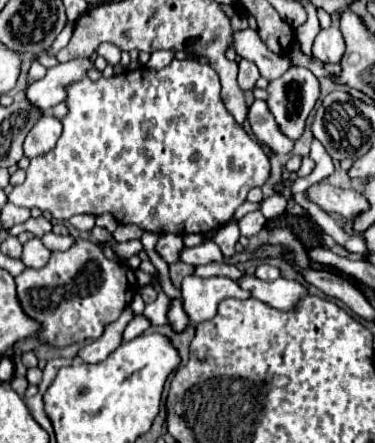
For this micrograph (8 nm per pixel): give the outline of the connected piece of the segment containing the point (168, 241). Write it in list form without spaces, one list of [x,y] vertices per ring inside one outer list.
[[[161,234],[159,242],[155,244],[155,250],[161,254],[165,262],[177,262],[177,254],[183,248],[183,240],[177,234]]]

